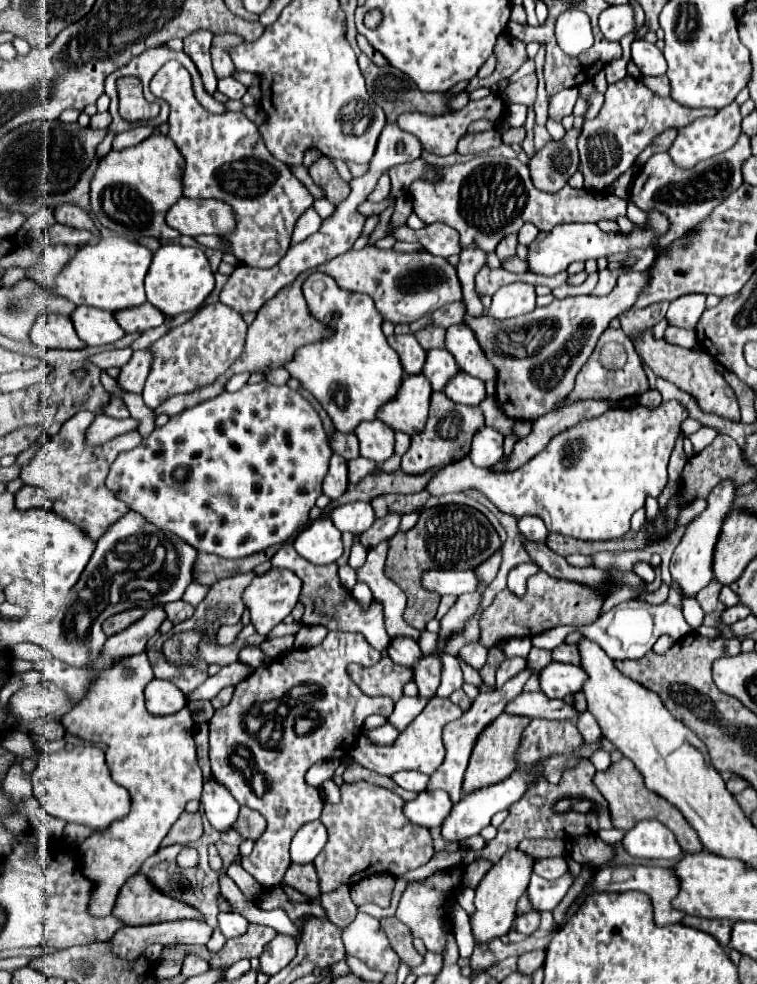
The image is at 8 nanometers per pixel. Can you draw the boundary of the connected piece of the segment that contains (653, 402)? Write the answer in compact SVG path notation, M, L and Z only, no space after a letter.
M648 390L640 396L639 403L645 407L657 407L662 401L661 395L657 390Z

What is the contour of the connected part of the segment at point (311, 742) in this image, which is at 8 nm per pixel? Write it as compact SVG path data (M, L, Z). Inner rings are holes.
M329 631L321 645L305 649L305 651L291 651L289 655L273 659L269 665L255 669L247 679L235 685L233 697L229 705L215 711L209 721L209 757L211 757L211 771L217 783L229 789L229 793L237 799L239 805L251 807L259 811L267 819L265 833L255 841L255 847L249 857L243 859L243 869L249 871L265 889L275 887L281 881L281 873L287 871L291 857L289 857L289 843L293 835L309 821L319 819L323 809L321 791L309 787L305 783L307 769L323 759L341 759L345 757L351 747L355 745L363 721L371 713L379 713L389 717L393 711L393 701L389 697L369 697L365 695L347 675L345 667L349 663L359 665L375 665L381 659L381 653L369 647L367 639L361 633L343 633L343 631ZM297 685L317 685L319 687L319 703L301 703L297 709L289 707L287 715L281 717L281 739L279 743L261 745L253 735L245 729L245 713L255 705L269 699L283 699L289 691ZM299 717L311 717L313 727L305 735L297 735L295 721ZM237 747L245 747L251 751L253 765L259 773L263 773L267 791L263 797L257 797L255 791L247 785L241 771L231 765L231 755Z

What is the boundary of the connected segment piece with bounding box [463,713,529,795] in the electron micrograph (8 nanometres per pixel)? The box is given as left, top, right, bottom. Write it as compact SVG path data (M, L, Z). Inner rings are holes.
M501 713L497 719L493 719L493 723L489 723L477 737L473 751L471 751L471 759L469 759L469 767L465 771L465 781L463 781L463 795L477 791L481 787L491 787L493 783L501 783L503 779L507 779L513 771L515 771L515 763L513 763L513 753L517 749L517 739L521 737L521 731L525 729L525 723L529 723L529 719L525 717L513 717L507 713Z

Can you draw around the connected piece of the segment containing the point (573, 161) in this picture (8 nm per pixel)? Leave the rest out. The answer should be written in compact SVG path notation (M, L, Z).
M571 129L561 141L551 141L539 153L535 153L535 157L529 161L529 169L537 189L559 191L579 169L577 137L579 131Z

